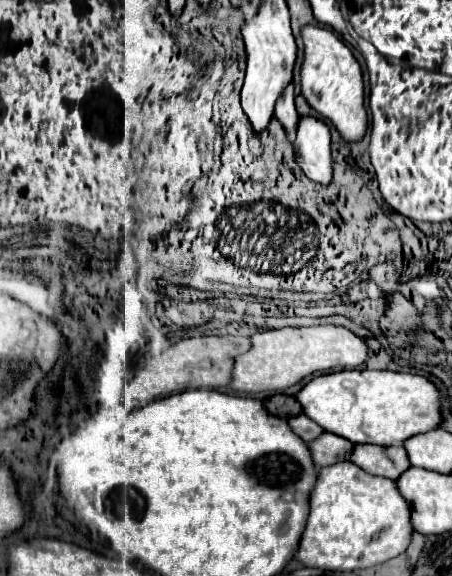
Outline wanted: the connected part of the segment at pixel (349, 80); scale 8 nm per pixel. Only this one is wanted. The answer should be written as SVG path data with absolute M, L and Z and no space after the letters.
M317 25L301 27L303 63L301 63L301 93L307 103L327 121L335 125L345 141L359 141L367 129L367 111L363 95L363 75L357 59L347 43L329 29Z

